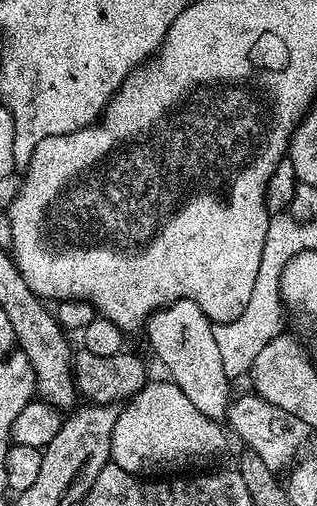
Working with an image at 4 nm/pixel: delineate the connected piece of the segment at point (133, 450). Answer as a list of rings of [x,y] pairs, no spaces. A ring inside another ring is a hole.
[[[148,380],[144,389],[137,391],[137,395],[119,409],[119,418],[113,427],[111,461],[117,467],[121,467],[121,471],[129,471],[136,477],[144,479],[159,479],[164,475],[179,475],[184,471],[206,470],[214,466],[211,464],[227,449],[228,434],[224,426],[220,422],[210,421],[208,417],[201,415],[201,411],[197,411],[197,407],[189,403],[185,391],[181,391],[181,387],[177,387],[174,381],[162,380]]]

